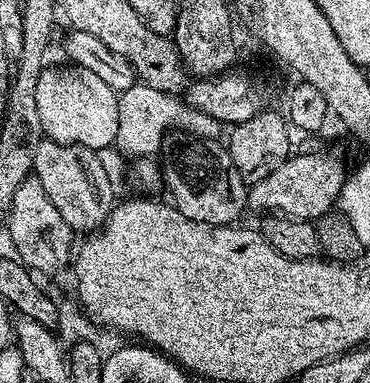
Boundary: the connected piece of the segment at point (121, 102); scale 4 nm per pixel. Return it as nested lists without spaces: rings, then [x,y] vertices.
[[[143,82],[134,83],[126,91],[119,93],[117,106],[118,132],[114,146],[119,149],[121,155],[130,158],[151,155],[168,131],[190,133],[207,140],[221,137],[222,126],[216,118],[194,110],[173,93],[156,90]]]

